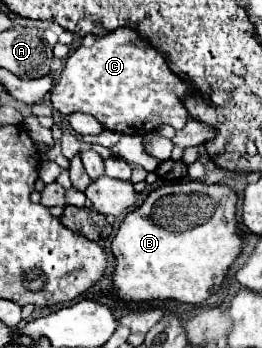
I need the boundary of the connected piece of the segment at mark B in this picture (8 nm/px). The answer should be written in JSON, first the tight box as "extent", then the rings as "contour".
{"extent":[111,181,243,303],"contour":[[[185,181],[175,185],[163,185],[151,191],[143,205],[143,215],[131,211],[119,225],[115,239],[111,241],[111,253],[115,257],[113,289],[127,303],[175,299],[181,303],[201,303],[223,283],[227,269],[241,253],[243,241],[235,223],[237,195],[227,185],[205,185],[201,181]]]}

